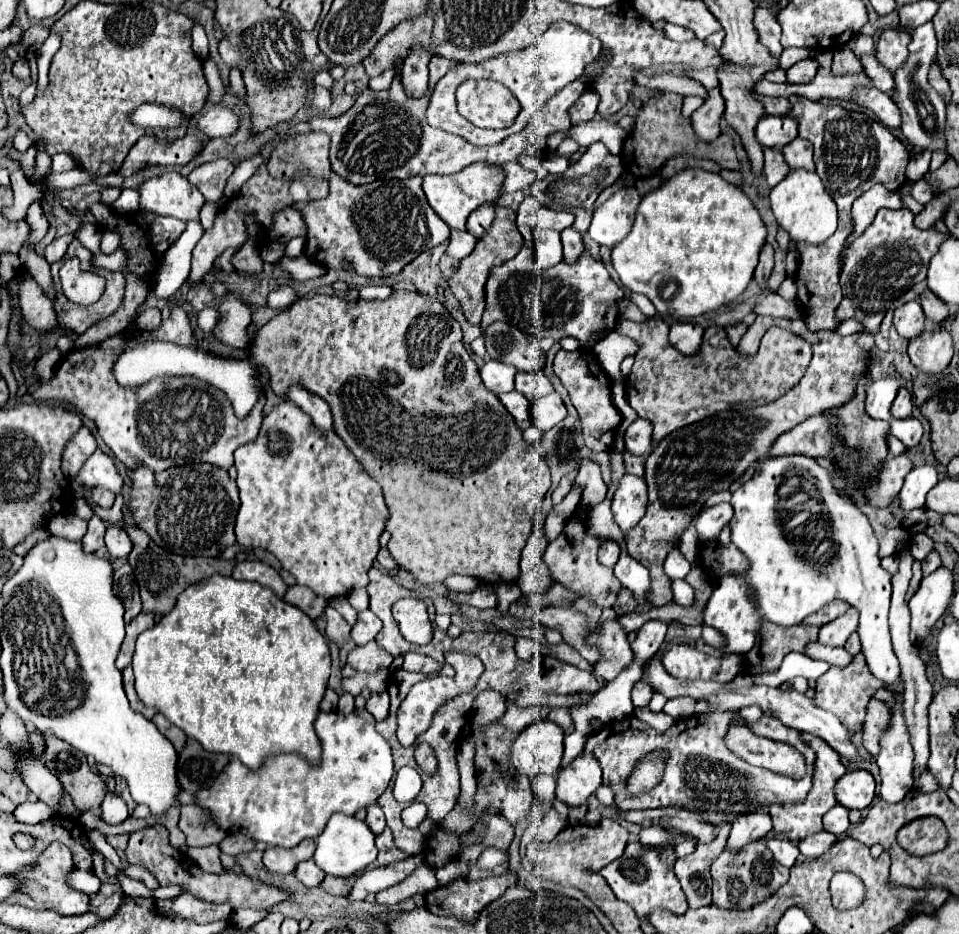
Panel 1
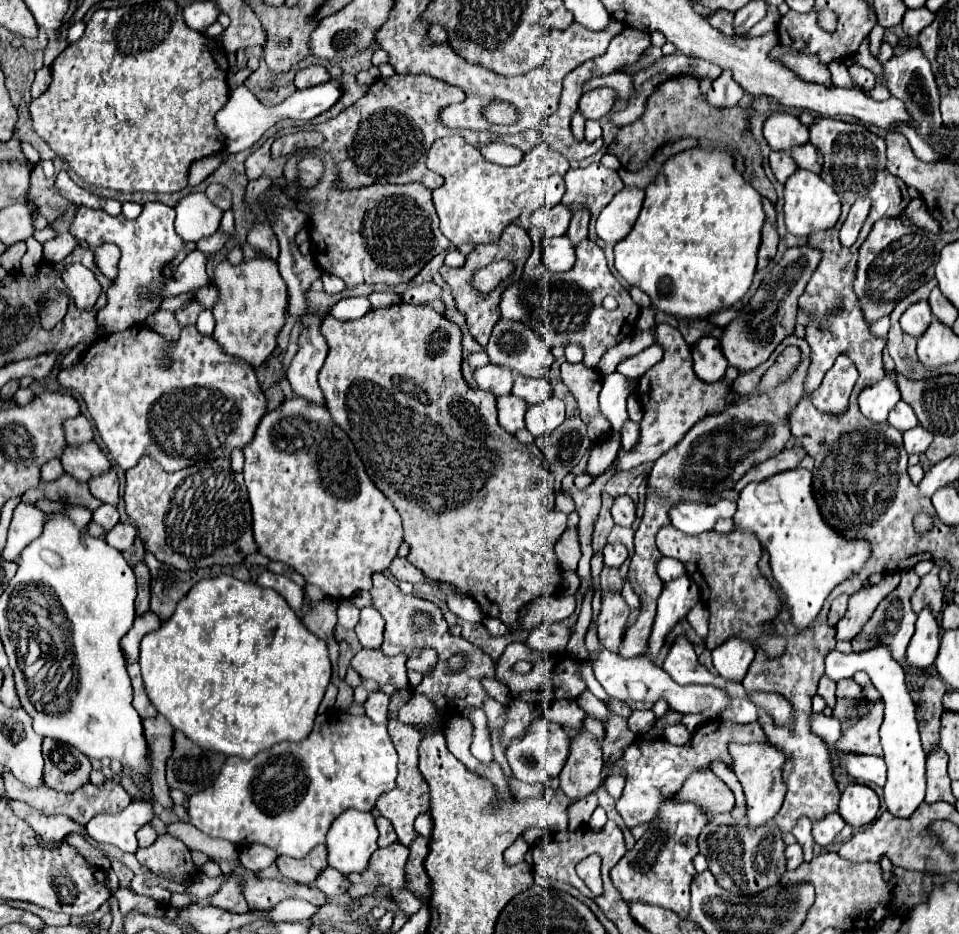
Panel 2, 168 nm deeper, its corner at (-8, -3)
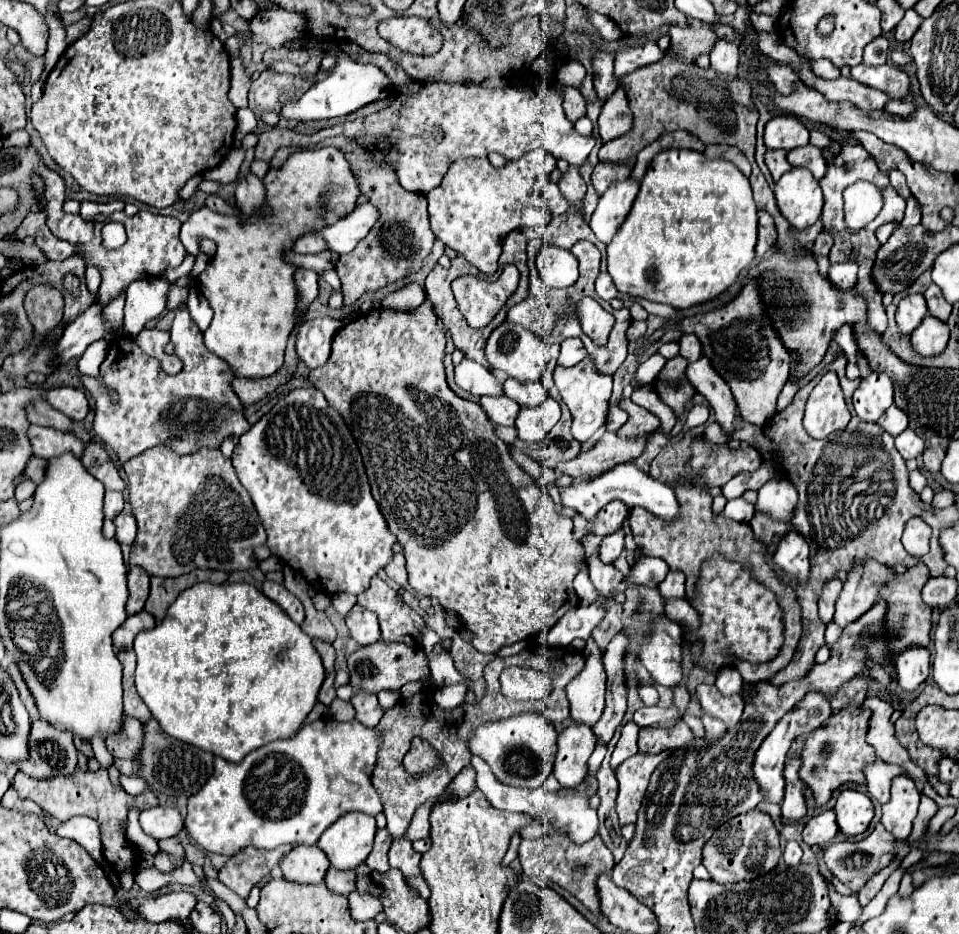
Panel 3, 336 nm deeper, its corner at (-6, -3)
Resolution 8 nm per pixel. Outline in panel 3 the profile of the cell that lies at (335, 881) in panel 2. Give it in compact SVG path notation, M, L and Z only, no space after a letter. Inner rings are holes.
M330 868L326 874L326 886L342 896L348 896L352 890L356 890L356 870L338 870Z

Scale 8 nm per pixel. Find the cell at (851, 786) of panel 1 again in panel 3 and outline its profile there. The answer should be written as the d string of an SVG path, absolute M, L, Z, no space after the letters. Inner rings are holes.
M844 790L836 800L834 812L838 832L844 836L856 836L868 830L874 816L874 806L866 794L856 790Z

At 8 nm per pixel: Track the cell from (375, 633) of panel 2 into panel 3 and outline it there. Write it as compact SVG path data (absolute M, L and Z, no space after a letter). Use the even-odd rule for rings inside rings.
M358 604L346 614L346 626L350 630L350 636L360 646L368 646L368 644L374 644L376 640L380 640L376 614Z

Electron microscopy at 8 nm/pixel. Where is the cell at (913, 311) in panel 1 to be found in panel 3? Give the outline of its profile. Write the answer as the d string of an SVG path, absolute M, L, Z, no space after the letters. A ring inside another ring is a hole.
M910 294L910 296L902 298L898 304L896 324L898 324L902 334L910 334L910 330L914 330L914 326L918 326L918 322L922 322L922 318L926 314L928 314L928 308L926 308L924 296L922 294Z

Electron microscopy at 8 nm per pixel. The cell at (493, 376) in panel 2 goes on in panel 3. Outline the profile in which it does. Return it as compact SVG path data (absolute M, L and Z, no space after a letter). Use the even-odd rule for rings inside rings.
M462 360L458 366L454 366L454 380L456 384L474 394L474 396L500 396L502 388L496 384L496 378L490 370L486 370L482 364L472 360Z

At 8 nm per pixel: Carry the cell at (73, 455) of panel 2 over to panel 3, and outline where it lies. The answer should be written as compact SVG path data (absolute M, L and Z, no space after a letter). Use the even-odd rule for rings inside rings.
M30 426L28 438L32 444L34 456L44 458L44 460L60 456L64 452L72 452L72 454L80 456L84 450L84 442L78 440L76 436L54 430L54 428L46 428L46 426Z

